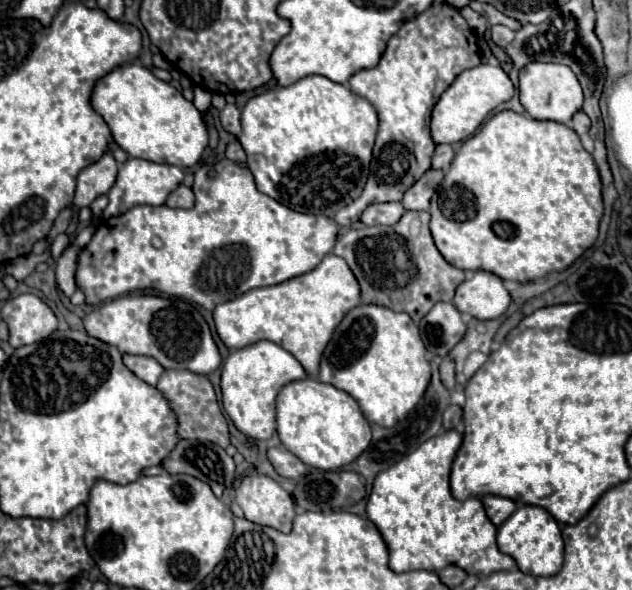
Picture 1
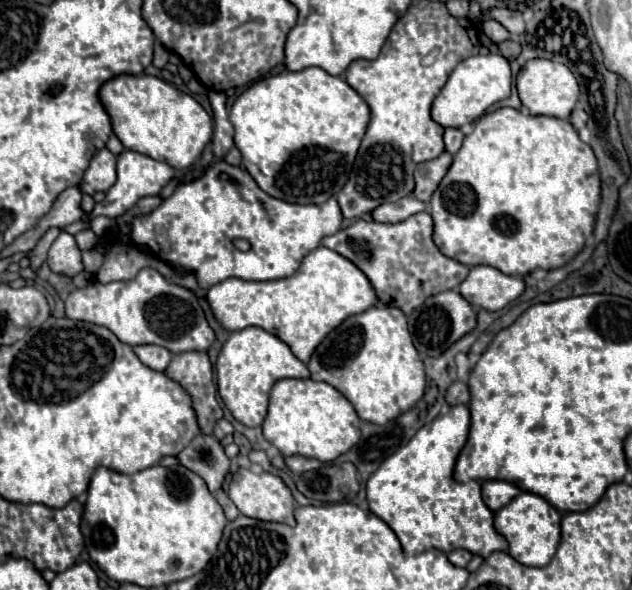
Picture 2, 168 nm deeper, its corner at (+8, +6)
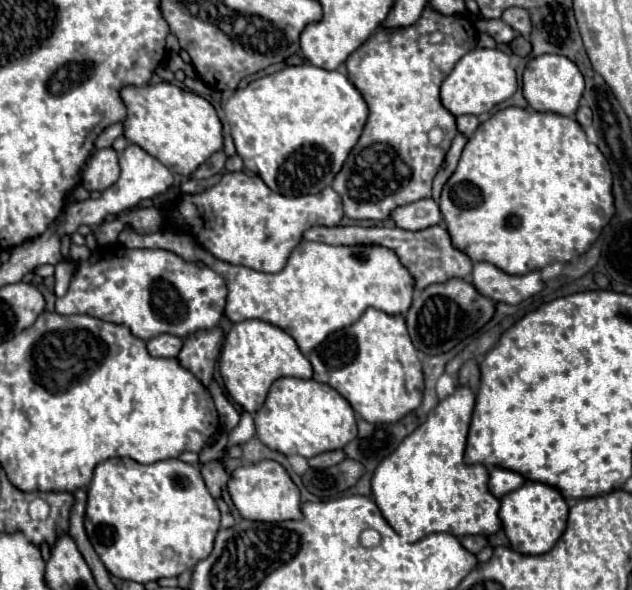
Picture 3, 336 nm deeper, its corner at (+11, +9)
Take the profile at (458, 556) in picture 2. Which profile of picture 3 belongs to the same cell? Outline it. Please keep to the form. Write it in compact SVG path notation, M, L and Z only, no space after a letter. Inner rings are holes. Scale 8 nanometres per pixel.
M462 536L460 538L462 546L474 554L478 554L486 544L488 544L488 538L486 536Z

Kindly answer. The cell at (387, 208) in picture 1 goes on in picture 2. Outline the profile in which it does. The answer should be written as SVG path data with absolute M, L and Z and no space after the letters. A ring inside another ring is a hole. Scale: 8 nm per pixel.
M407 195L395 203L383 203L377 209L373 209L373 219L379 223L399 223L407 217L411 217L413 213L419 213L419 209L425 209L425 205L421 201L415 201L415 197Z

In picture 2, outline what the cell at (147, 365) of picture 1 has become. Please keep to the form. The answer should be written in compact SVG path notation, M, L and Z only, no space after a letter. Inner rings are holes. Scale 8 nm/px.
M137 345L133 347L133 353L139 357L139 361L155 371L163 371L169 361L171 361L171 353L167 353L167 349L159 347L159 345Z

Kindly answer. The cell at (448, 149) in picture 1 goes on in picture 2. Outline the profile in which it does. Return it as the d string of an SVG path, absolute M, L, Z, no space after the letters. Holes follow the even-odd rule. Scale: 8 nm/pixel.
M445 129L443 141L445 141L445 151L455 155L463 143L463 133L459 129Z

